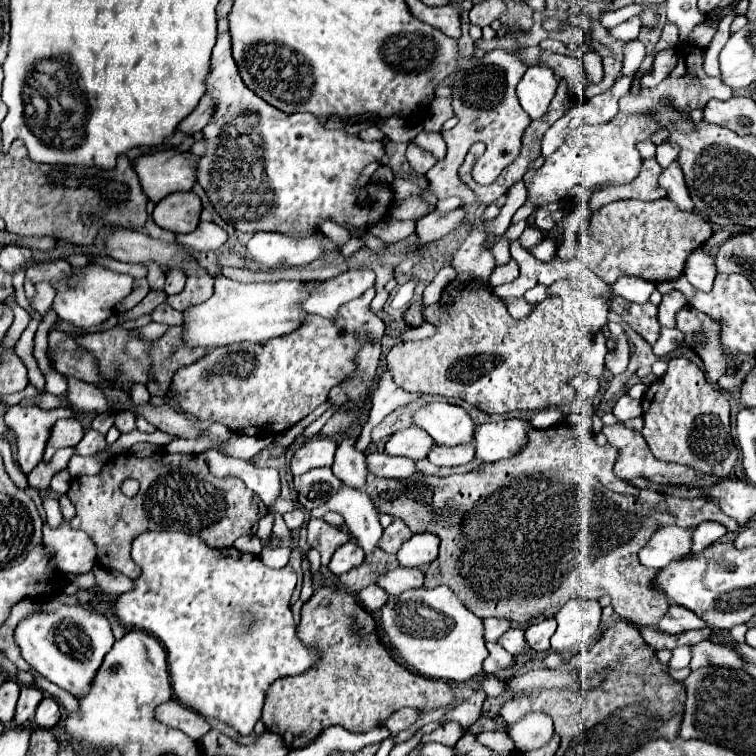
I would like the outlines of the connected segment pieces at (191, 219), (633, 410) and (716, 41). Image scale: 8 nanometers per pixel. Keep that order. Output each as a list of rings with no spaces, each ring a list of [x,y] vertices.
[[[173,192],[157,202],[153,210],[153,220],[165,230],[187,234],[199,224],[201,200],[195,192]]]
[[[623,394],[617,404],[613,406],[613,416],[617,418],[617,422],[625,422],[631,418],[641,416],[641,402],[633,400],[629,394]]]
[[[732,11],[720,20],[718,30],[705,51],[703,68],[708,76],[718,77],[721,74],[718,57],[729,36],[731,36],[730,25],[735,18],[736,14]]]

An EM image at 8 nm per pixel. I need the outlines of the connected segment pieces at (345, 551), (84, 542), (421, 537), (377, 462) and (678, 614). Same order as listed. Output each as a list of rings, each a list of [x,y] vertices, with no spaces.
[[[353,542],[343,544],[343,546],[339,546],[335,550],[335,554],[333,554],[331,562],[329,562],[329,570],[339,576],[341,572],[347,572],[349,568],[355,568],[357,564],[361,564],[363,556],[365,554],[363,554],[363,550],[357,544],[353,544]]]
[[[45,522],[43,542],[53,550],[57,566],[65,574],[85,574],[93,570],[95,548],[85,532],[73,530],[67,522],[61,522],[57,528]]]
[[[413,534],[409,542],[401,546],[397,552],[397,560],[401,566],[423,566],[429,564],[433,558],[437,558],[439,550],[439,538],[435,534]]]
[[[385,452],[367,454],[367,468],[371,474],[381,478],[409,478],[417,472],[415,462],[409,458],[395,458]]]
[[[673,604],[673,606],[669,606],[667,614],[659,620],[657,630],[665,632],[665,634],[679,634],[685,630],[701,628],[701,626],[705,626],[705,624],[699,616],[693,616],[693,612],[685,612],[685,608],[677,608]]]

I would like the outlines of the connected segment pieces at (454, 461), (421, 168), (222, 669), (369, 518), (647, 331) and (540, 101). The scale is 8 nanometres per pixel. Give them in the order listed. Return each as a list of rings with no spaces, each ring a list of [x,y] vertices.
[[[473,442],[469,444],[459,444],[459,446],[439,446],[433,444],[431,452],[429,452],[429,462],[437,464],[437,466],[461,466],[471,462],[473,456]]]
[[[413,142],[409,144],[407,160],[409,160],[409,166],[411,166],[415,172],[419,172],[419,174],[425,174],[425,172],[427,172],[427,170],[437,162],[429,152],[421,150],[421,148],[419,148],[419,146],[415,146]]]
[[[143,532],[141,536],[135,538],[133,542],[133,550],[131,550],[131,558],[141,566],[141,576],[135,580],[135,588],[127,594],[121,594],[115,602],[113,602],[113,612],[117,614],[119,622],[125,626],[133,626],[139,630],[149,632],[151,636],[155,636],[167,650],[167,664],[169,664],[169,680],[171,680],[171,688],[175,692],[175,696],[179,698],[181,704],[189,706],[191,710],[205,714],[205,716],[213,716],[221,722],[231,724],[239,734],[249,734],[253,732],[255,722],[261,718],[261,708],[263,708],[263,700],[265,700],[265,692],[269,688],[269,684],[277,678],[283,676],[291,676],[291,674],[299,674],[305,672],[307,668],[311,668],[311,664],[315,664],[315,660],[319,658],[319,652],[313,648],[305,648],[301,644],[301,640],[297,640],[295,628],[297,624],[293,622],[293,614],[289,608],[289,598],[295,590],[297,584],[297,574],[293,572],[291,566],[285,566],[281,570],[273,570],[267,568],[257,556],[253,554],[243,554],[237,552],[235,548],[225,548],[225,550],[213,550],[209,548],[205,542],[199,540],[199,536],[191,536],[185,532]]]
[[[343,484],[337,496],[333,496],[327,504],[311,510],[311,516],[323,518],[327,512],[337,512],[345,518],[349,532],[365,552],[379,548],[377,544],[381,540],[383,528],[379,524],[379,512],[367,492]]]
[[[621,298],[611,300],[611,310],[617,312],[639,336],[643,336],[649,344],[655,344],[659,338],[659,322],[657,322],[657,306],[647,304],[631,304]]]
[[[545,66],[527,68],[527,72],[523,74],[517,86],[517,96],[523,110],[531,116],[531,120],[537,120],[547,112],[557,86],[559,86],[559,80],[551,68],[545,68]]]

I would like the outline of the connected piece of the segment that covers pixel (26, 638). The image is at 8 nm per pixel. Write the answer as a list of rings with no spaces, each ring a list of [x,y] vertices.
[[[61,606],[53,614],[35,612],[27,616],[17,626],[15,640],[21,648],[21,656],[35,672],[67,690],[75,698],[81,698],[89,692],[105,654],[115,642],[111,626],[103,616],[77,606]]]

